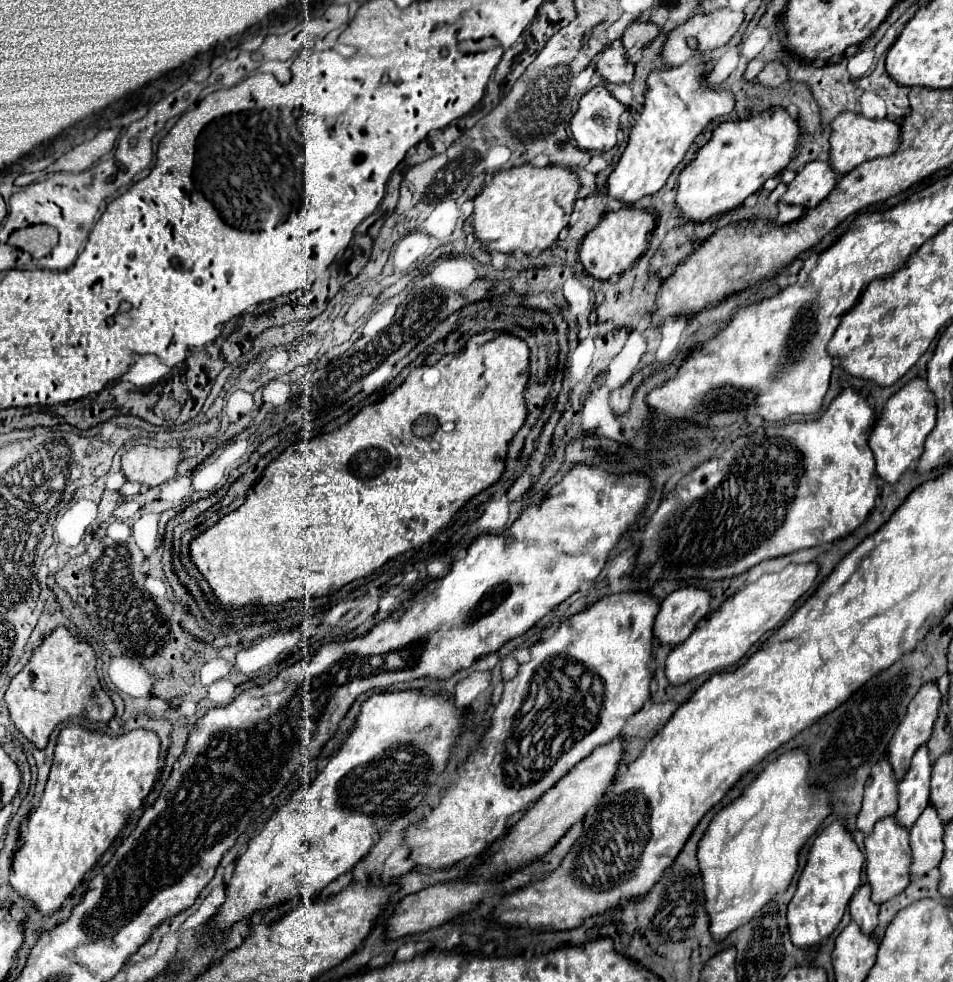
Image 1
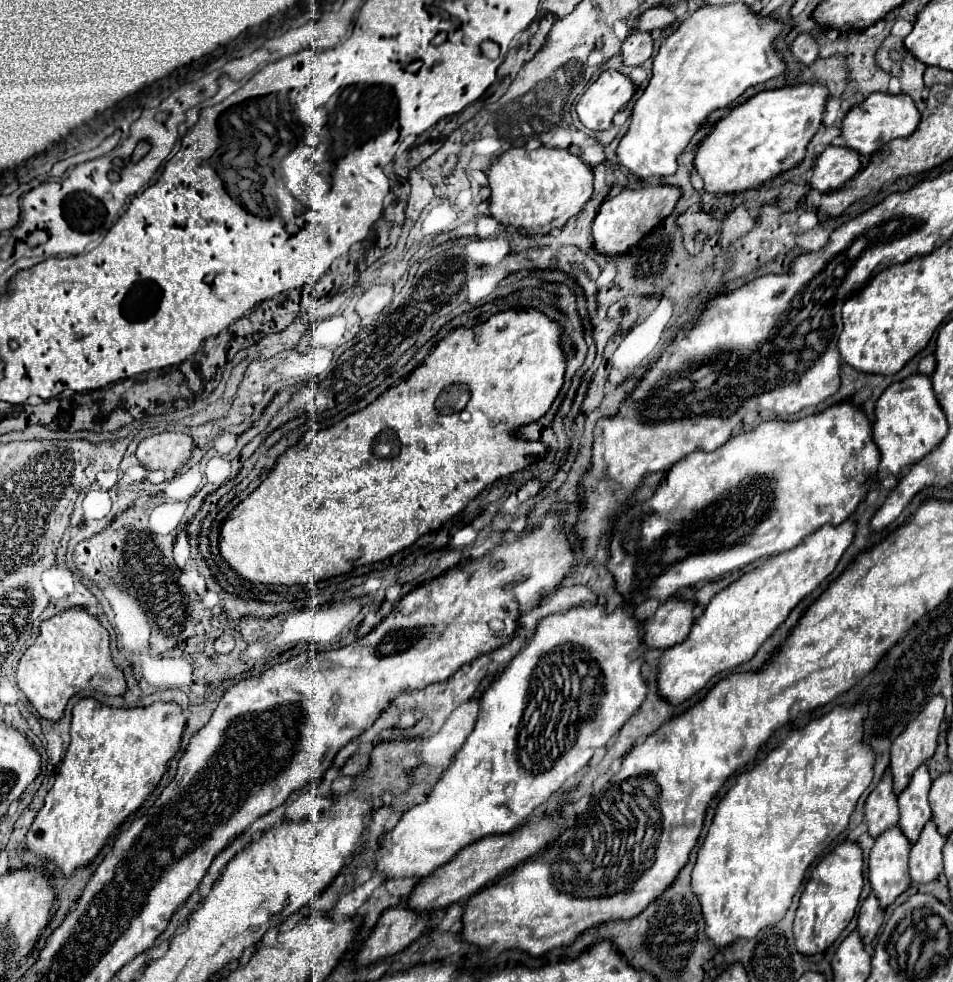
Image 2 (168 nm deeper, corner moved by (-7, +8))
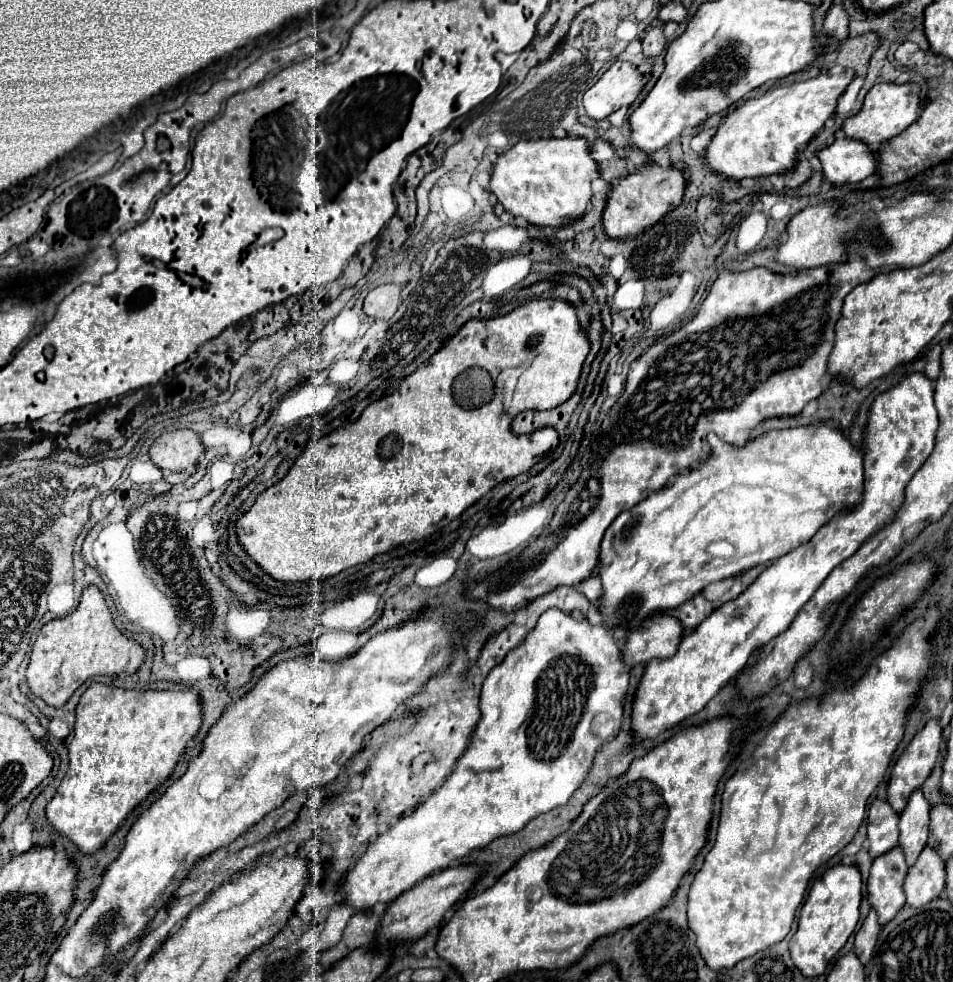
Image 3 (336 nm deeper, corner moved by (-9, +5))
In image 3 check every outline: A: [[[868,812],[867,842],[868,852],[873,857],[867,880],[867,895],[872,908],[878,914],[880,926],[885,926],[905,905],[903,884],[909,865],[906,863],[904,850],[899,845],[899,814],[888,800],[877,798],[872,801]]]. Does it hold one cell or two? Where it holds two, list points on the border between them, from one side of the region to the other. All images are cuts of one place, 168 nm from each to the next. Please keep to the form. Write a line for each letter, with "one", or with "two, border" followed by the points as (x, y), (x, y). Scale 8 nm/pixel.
A: two, border (898, 845), (896, 844), (873, 858)

